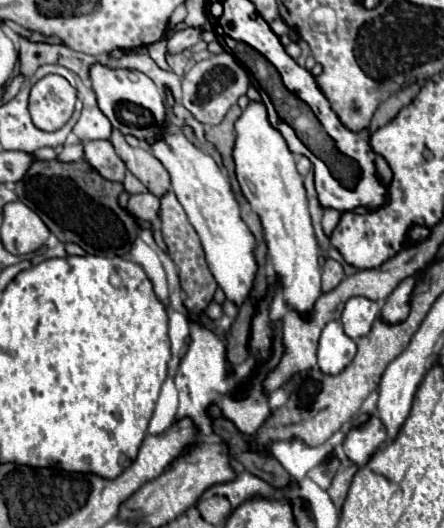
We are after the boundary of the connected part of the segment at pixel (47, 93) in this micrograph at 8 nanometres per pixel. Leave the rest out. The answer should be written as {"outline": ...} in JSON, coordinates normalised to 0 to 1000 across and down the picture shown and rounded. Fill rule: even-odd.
{"outline":[[[104,142],[68,172],[68,218],[86,244],[126,248],[167,214],[171,169],[135,142]]]}

